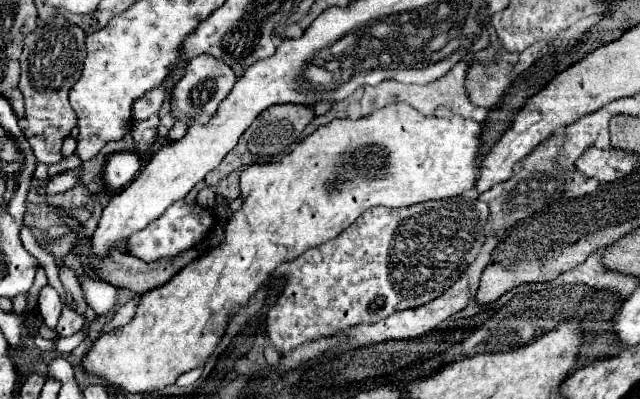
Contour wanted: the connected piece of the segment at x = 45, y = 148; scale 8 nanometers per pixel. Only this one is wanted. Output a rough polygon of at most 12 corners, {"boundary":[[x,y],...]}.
{"boundary":[[62,16],[24,40],[18,88],[38,162],[76,128],[82,28]]}

